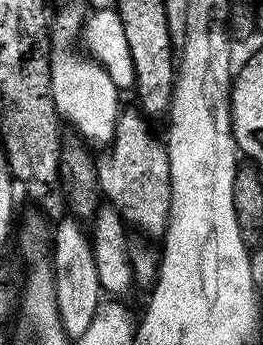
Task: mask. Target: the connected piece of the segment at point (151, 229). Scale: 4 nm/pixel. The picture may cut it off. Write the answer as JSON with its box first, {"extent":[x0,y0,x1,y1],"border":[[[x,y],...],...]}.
{"extent":[97,111,172,238],"border":[[[137,111],[121,112],[110,143],[110,157],[97,158],[101,196],[127,224],[161,238],[168,230],[172,208],[172,184],[167,146],[152,137],[147,120]]]}

